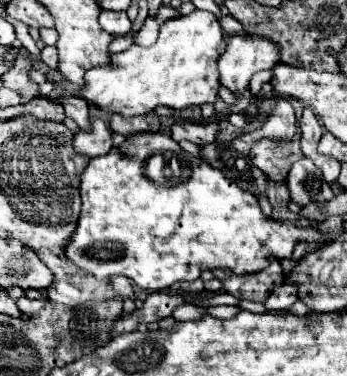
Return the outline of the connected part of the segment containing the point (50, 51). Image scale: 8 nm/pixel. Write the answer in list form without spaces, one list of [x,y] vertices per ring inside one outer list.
[[[45,46],[41,51],[41,60],[50,68],[58,66],[58,52],[55,46]]]

